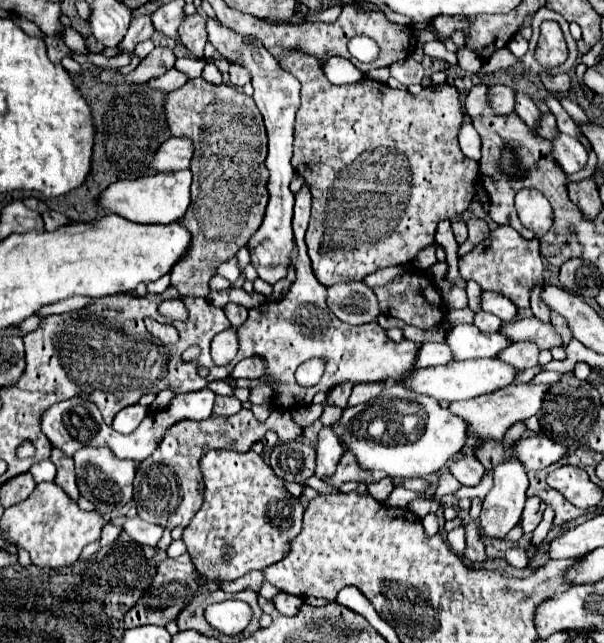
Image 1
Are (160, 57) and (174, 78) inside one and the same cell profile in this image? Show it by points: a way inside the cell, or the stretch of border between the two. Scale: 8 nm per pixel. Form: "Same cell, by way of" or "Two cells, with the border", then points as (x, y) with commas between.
Two cells, with the border (147, 83), (149, 80), (159, 78), (159, 76), (175, 67)

